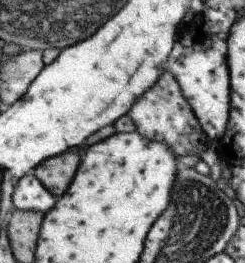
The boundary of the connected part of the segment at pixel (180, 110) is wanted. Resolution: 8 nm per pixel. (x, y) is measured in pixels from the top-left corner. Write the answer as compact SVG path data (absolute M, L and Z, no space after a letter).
M164 71L164 74L156 79L156 83L144 91L135 103L132 103L127 115L134 123L139 135L167 144L176 156L191 155L198 158L208 147L210 140L200 130L198 121L192 114L191 105L180 92L178 81L168 71Z

